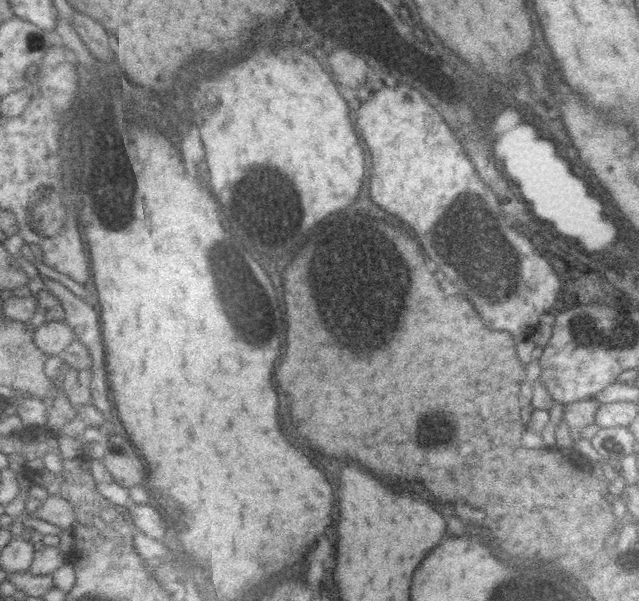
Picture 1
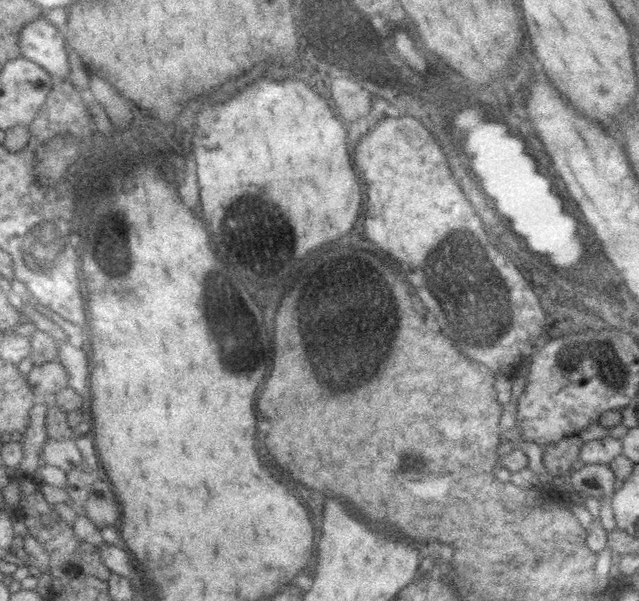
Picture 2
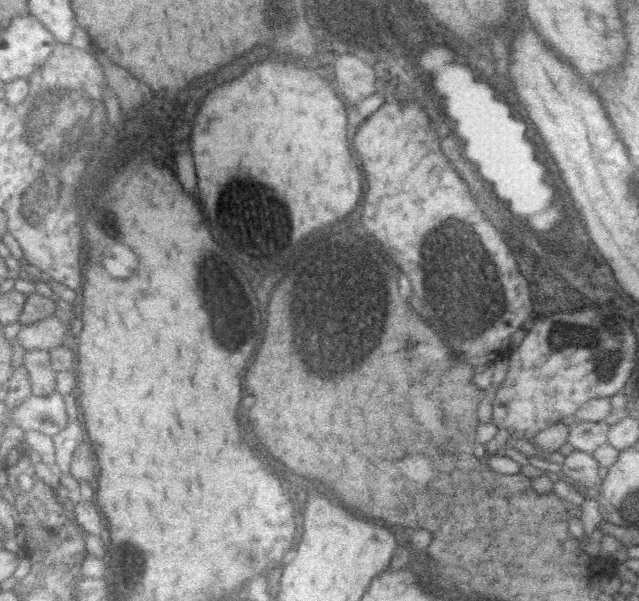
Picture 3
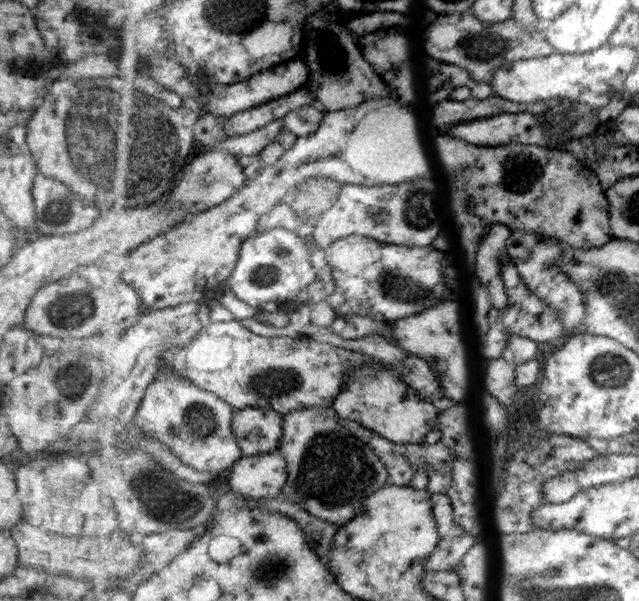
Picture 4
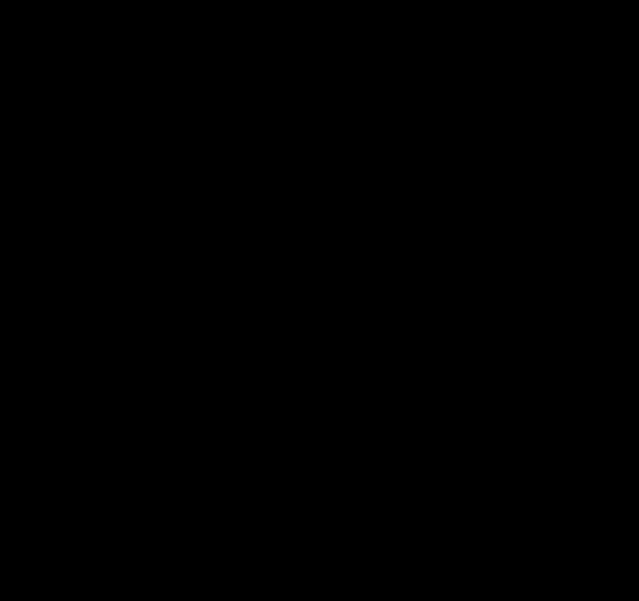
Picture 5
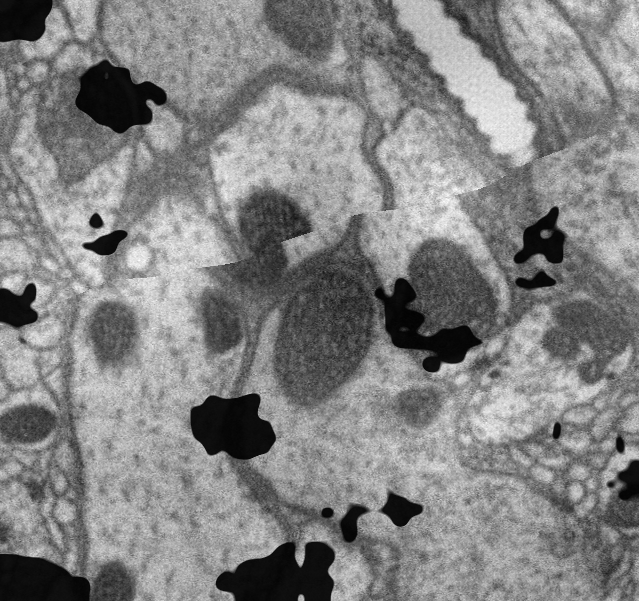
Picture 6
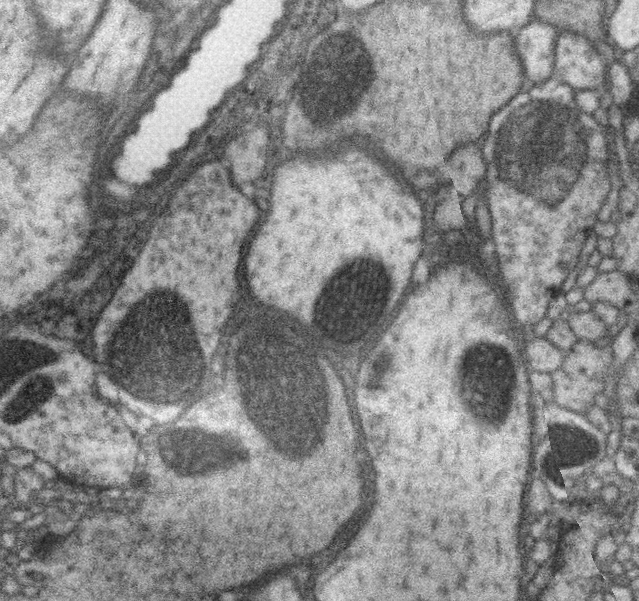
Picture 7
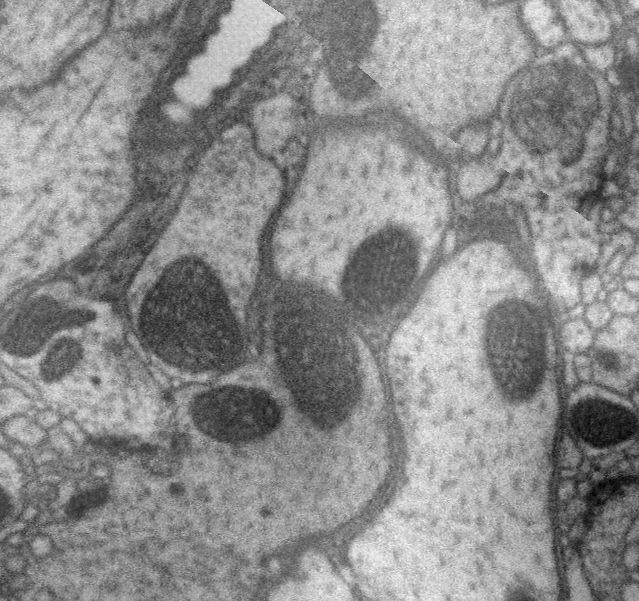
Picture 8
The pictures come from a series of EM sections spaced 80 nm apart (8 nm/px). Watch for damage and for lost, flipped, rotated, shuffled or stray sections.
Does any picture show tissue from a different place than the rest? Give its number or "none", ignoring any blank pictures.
4

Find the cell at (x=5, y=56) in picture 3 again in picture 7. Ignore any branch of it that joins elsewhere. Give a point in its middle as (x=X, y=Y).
(x=576, y=62)

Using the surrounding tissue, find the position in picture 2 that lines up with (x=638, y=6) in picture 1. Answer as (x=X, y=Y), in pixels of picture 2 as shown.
(x=638, y=46)

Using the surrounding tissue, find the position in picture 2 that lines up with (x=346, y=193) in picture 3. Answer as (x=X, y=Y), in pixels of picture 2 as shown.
(x=352, y=217)

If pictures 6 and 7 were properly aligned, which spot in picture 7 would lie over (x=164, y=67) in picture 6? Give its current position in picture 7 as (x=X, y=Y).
(x=463, y=101)

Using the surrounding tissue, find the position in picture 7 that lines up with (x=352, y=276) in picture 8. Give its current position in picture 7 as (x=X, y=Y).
(x=321, y=316)

